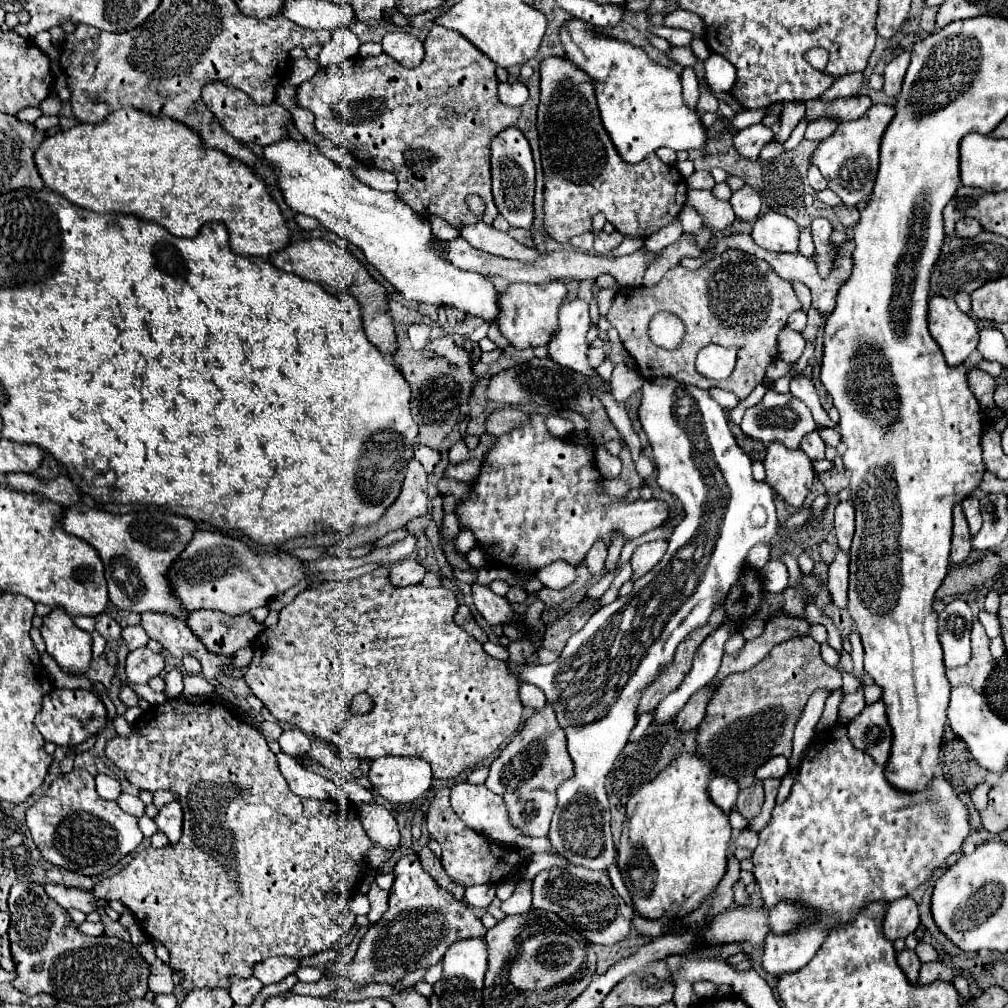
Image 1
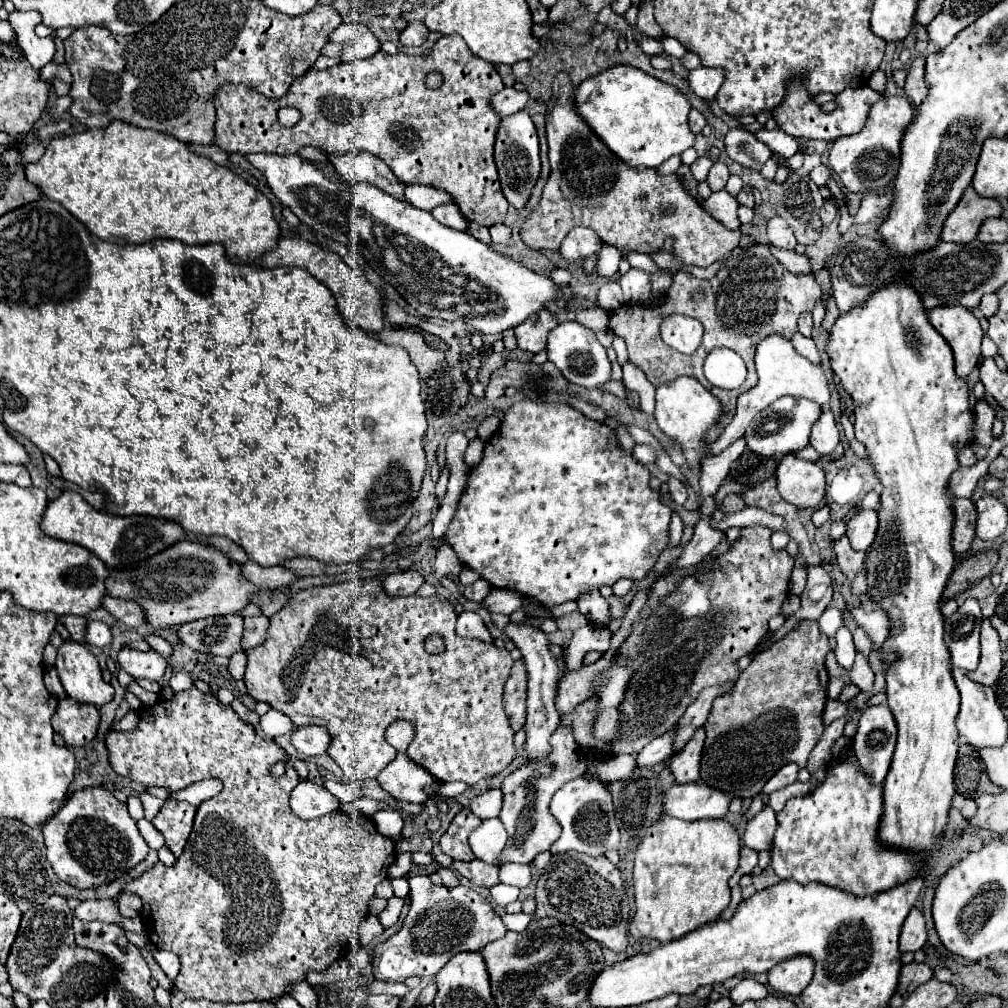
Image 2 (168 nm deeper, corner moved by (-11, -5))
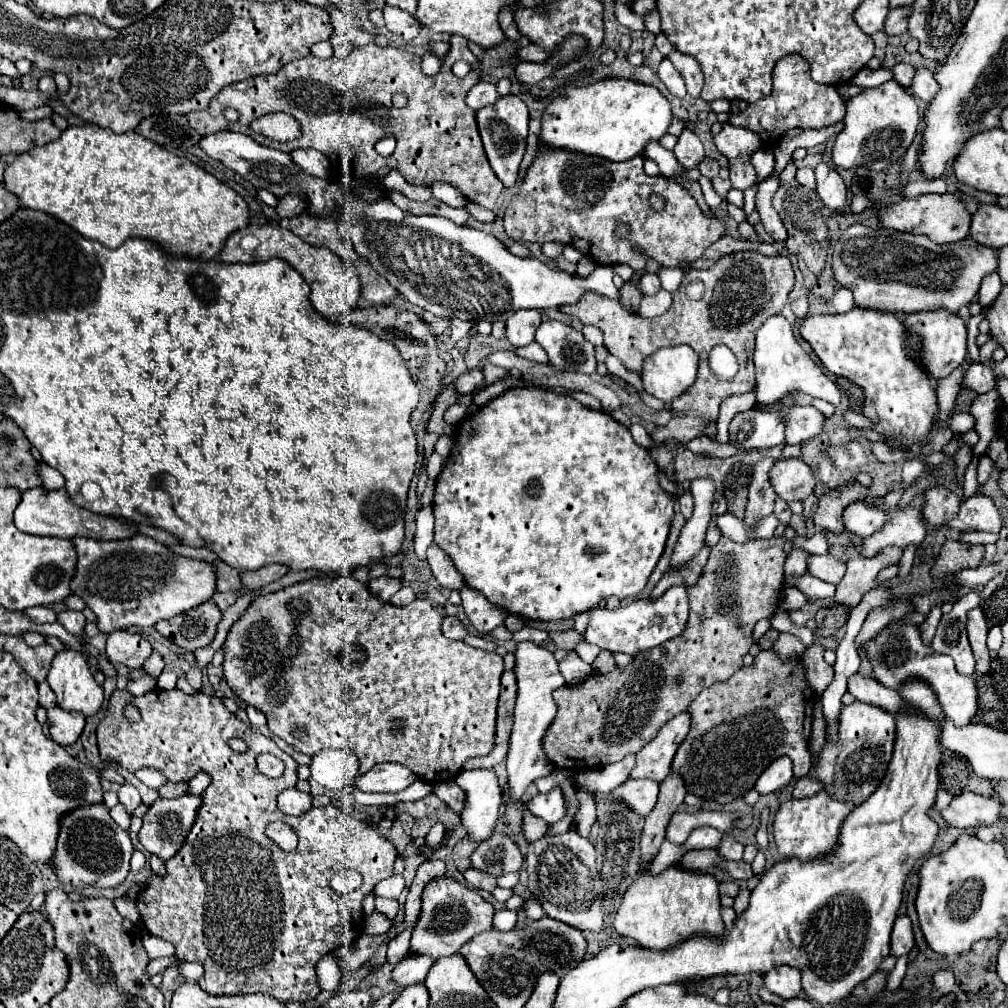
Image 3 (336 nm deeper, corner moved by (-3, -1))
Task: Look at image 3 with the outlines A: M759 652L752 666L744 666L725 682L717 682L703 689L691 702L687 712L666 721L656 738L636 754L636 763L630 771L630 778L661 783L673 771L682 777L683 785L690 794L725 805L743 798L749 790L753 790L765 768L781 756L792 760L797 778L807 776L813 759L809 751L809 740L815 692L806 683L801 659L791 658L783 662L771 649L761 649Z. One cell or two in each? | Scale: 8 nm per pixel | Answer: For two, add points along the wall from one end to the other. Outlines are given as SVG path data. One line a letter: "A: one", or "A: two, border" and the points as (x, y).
A: two, border (687, 712), (690, 728), (673, 754), (670, 762), (671, 770)

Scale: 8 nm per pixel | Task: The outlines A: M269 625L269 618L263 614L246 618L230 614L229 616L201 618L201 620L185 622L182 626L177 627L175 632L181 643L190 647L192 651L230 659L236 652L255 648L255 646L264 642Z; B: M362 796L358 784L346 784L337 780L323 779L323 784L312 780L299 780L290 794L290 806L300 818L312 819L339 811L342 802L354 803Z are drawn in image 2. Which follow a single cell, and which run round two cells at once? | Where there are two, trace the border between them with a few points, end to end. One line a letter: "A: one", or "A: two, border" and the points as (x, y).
A: two, border (244, 618), (241, 637), (241, 647), (243, 649)
B: two, border (323, 783), (332, 793), (340, 803)

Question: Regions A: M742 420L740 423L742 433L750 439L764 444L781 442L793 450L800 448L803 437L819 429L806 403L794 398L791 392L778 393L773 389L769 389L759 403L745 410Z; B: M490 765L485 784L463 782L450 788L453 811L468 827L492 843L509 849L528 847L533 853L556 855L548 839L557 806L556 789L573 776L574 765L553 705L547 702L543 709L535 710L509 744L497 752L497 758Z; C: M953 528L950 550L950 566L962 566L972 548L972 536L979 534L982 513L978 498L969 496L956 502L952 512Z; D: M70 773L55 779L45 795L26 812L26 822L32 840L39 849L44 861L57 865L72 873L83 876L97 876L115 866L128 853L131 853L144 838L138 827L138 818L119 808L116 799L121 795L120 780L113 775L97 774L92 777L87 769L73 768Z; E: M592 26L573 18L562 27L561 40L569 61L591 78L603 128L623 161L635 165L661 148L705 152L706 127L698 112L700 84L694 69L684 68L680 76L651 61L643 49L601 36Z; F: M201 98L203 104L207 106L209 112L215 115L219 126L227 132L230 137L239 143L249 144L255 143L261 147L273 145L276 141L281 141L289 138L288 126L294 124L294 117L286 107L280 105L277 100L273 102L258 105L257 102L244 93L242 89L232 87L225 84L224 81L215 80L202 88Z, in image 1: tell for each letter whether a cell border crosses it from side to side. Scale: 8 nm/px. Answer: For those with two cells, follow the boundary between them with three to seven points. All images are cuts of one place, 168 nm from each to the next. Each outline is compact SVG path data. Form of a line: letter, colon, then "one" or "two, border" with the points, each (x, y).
A: one
B: two, border (483, 784), (496, 792), (505, 802), (507, 816), (514, 826), (527, 836), (547, 837)
C: two, border (960, 502), (959, 504), (971, 536)
D: two, border (94, 778), (96, 792), (102, 798), (115, 801)
E: two, border (681, 76), (682, 99), (691, 108), (697, 110)
F: one

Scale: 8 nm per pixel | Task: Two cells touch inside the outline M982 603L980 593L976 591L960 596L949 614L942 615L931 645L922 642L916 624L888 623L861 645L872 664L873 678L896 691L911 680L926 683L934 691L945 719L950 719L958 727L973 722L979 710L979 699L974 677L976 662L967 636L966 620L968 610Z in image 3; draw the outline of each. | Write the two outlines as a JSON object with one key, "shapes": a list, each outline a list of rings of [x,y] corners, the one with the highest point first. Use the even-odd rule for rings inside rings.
{"shapes":[[[[968,592],[954,602],[949,614],[942,615],[937,626],[936,635],[931,641],[932,649],[938,653],[951,656],[958,673],[974,676],[976,662],[967,636],[967,612],[983,603],[980,593]]],[[[890,622],[870,640],[863,642],[861,647],[866,652],[868,662],[872,664],[873,678],[886,688],[896,691],[911,680],[926,683],[934,691],[945,719],[950,719],[955,726],[966,726],[973,722],[979,710],[975,677],[958,673],[951,656],[938,653],[931,645],[924,644],[918,629],[916,624]]]]}

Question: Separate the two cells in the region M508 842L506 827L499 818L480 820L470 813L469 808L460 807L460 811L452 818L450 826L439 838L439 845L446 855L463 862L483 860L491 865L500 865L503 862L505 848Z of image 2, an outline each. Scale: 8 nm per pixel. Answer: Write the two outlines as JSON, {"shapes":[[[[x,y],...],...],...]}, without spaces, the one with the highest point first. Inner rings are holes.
{"shapes":[[[[460,807],[460,811],[452,818],[450,826],[439,838],[439,845],[446,855],[463,862],[476,859],[476,855],[470,848],[469,836],[482,823],[480,818],[474,817],[469,808]]],[[[499,818],[482,820],[480,826],[469,836],[470,848],[476,859],[491,865],[502,864],[507,842],[506,827]]]]}

